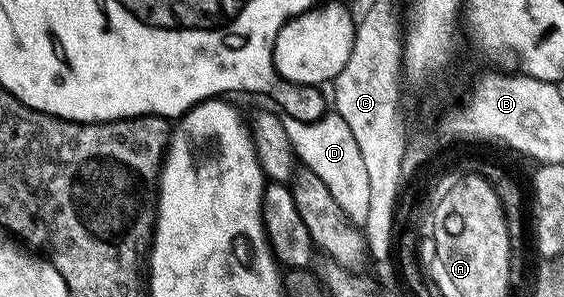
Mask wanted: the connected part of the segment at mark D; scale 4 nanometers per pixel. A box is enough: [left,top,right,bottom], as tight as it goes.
[284,112,370,224]

